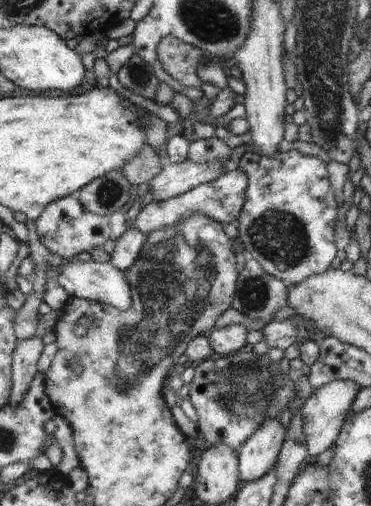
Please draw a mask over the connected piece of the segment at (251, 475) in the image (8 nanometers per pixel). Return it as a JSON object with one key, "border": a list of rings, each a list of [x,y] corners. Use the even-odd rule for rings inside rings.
{"border":[[[279,418],[269,419],[239,449],[240,475],[245,483],[265,478],[276,467],[286,443],[286,433]]]}

